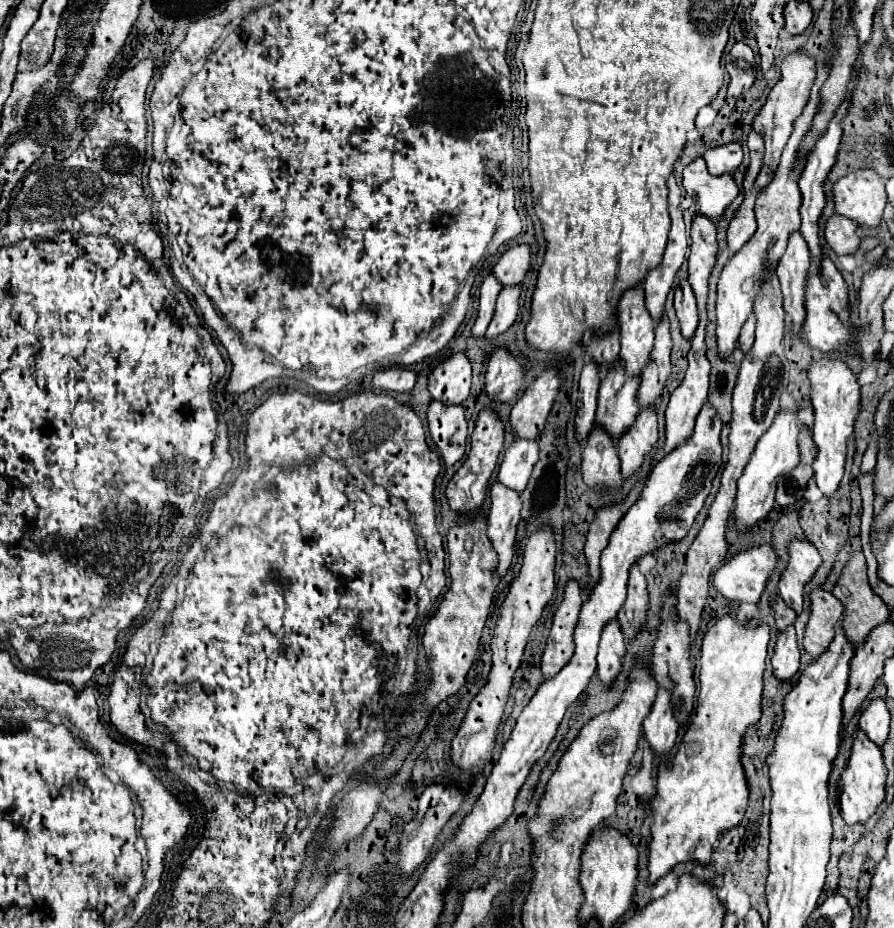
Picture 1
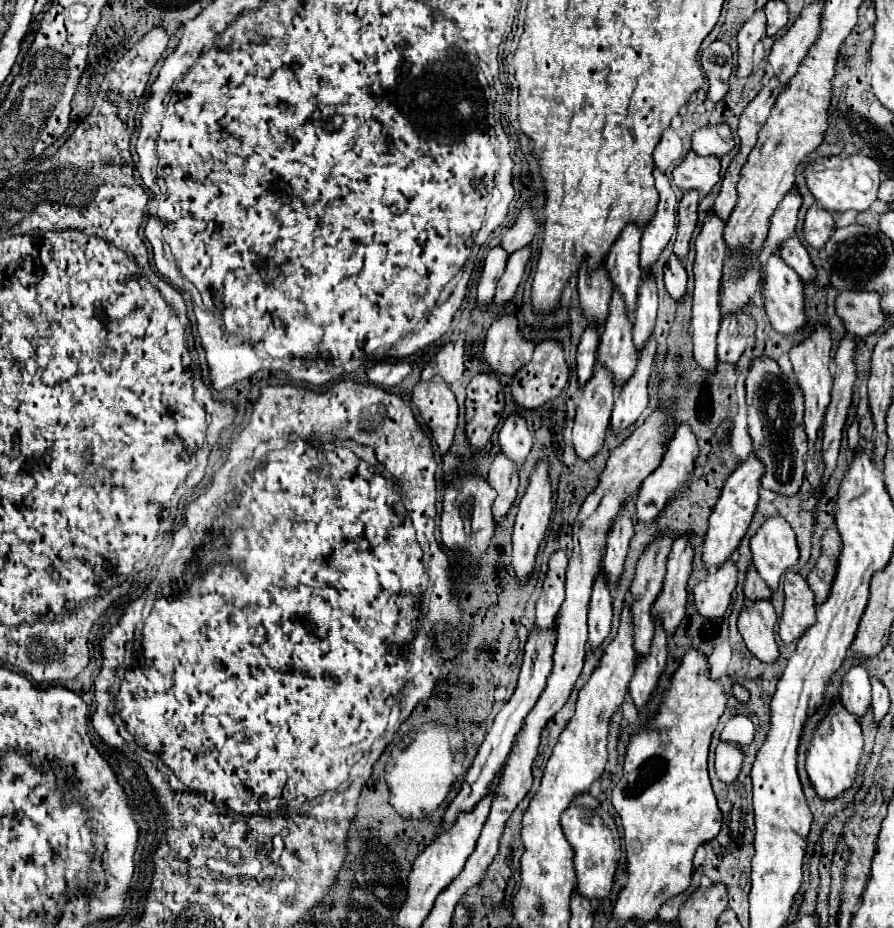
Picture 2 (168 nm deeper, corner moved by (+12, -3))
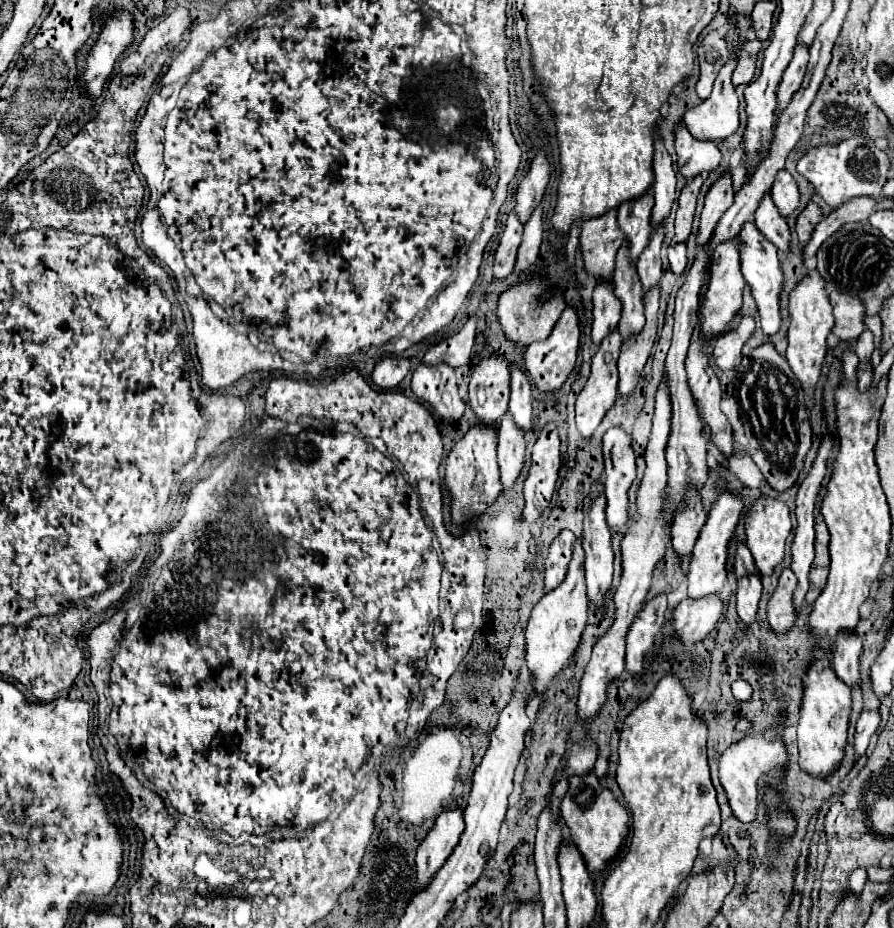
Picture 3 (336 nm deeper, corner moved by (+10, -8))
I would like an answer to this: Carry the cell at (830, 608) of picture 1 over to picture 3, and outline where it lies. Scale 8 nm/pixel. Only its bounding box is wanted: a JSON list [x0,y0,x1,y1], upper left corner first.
[766,568,798,634]

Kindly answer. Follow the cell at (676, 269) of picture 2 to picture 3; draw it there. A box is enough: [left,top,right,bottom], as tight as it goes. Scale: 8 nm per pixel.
[668,242,686,274]

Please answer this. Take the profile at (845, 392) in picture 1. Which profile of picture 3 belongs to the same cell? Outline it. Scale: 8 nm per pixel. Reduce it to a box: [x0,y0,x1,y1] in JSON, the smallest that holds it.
[786,270,834,402]

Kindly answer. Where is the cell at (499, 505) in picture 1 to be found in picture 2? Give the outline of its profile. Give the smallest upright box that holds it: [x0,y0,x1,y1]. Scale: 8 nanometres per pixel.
[488,453,518,523]

